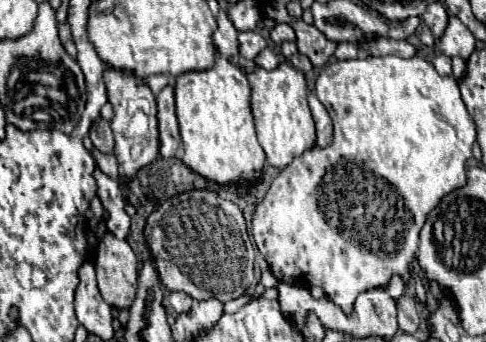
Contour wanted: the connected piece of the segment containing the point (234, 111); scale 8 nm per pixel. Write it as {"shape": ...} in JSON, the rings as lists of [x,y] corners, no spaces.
{"shape":[[[217,52],[215,64],[209,70],[185,72],[175,78],[175,106],[177,106],[177,120],[179,120],[181,138],[183,138],[183,150],[185,150],[183,162],[193,172],[223,186],[235,186],[241,178],[261,176],[265,166],[265,152],[259,146],[255,136],[249,98],[251,98],[251,88],[249,88],[245,72],[237,64],[223,58],[219,52]]]}

